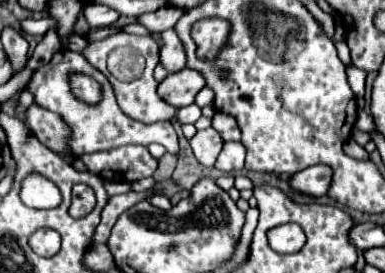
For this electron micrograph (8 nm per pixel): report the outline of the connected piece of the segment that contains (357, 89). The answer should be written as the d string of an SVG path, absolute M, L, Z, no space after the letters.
M349 67L347 69L347 77L349 77L349 85L353 89L353 93L357 97L363 97L365 95L365 77L367 73L363 69L357 69L357 67Z

